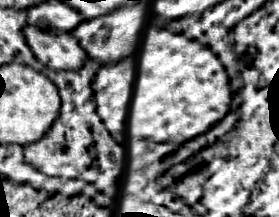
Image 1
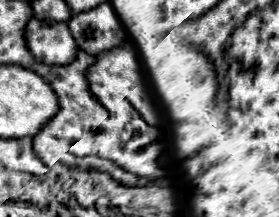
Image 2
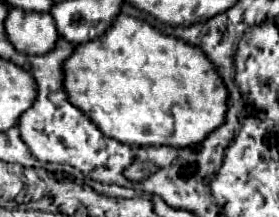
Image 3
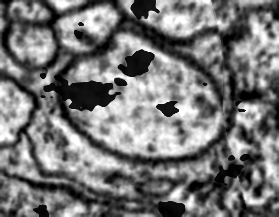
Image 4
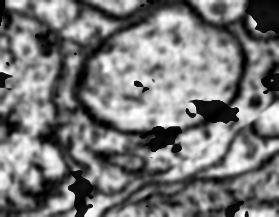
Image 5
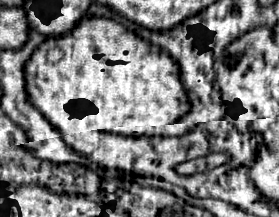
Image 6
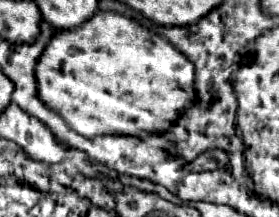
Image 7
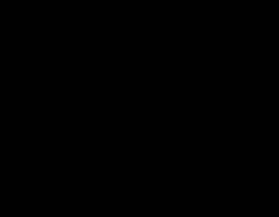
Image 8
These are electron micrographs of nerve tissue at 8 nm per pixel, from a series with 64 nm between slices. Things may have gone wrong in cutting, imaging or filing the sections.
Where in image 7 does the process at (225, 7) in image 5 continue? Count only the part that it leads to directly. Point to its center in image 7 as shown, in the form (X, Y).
(66, 8)

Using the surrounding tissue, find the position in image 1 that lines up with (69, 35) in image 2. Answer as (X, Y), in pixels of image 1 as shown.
(71, 39)

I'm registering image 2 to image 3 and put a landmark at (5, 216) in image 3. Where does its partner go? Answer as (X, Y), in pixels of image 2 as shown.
(31, 211)

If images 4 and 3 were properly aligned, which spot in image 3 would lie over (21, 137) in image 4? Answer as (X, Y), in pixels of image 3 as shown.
(17, 121)

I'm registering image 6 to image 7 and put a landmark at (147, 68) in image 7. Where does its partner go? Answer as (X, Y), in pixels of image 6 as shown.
(131, 72)

